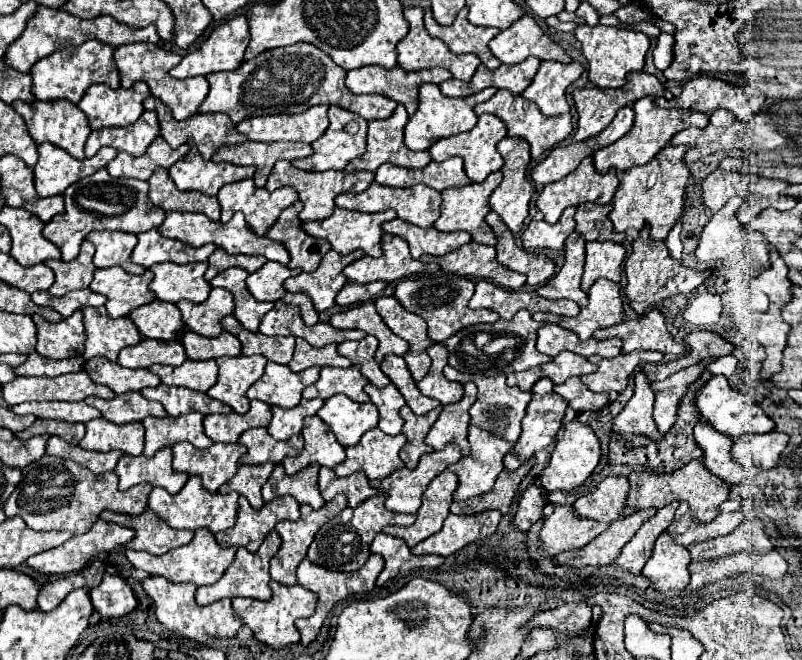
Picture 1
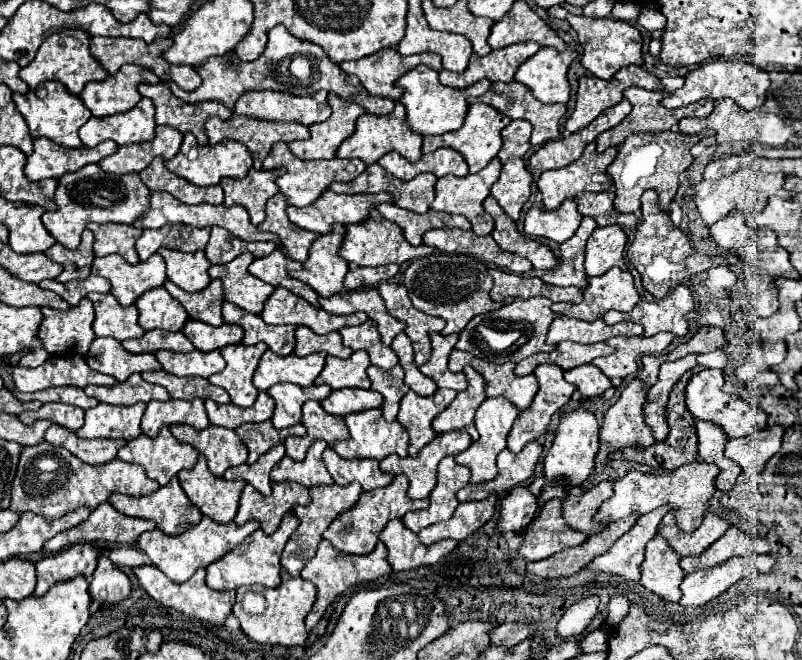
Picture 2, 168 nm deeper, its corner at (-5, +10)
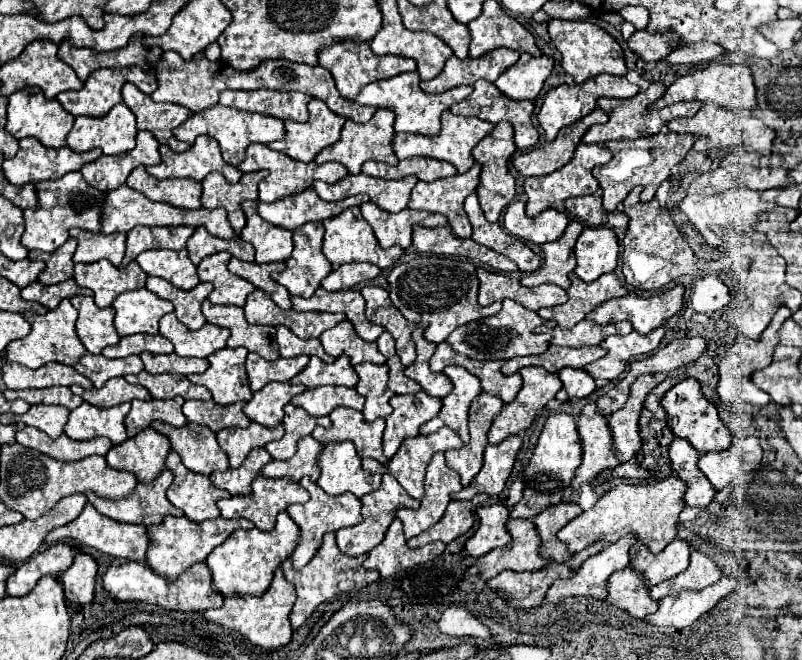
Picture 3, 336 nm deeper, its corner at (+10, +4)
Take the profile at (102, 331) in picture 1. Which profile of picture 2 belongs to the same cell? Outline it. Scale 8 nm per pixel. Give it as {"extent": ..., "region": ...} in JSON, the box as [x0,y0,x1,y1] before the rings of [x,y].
{"extent":[88,292,144,342],"region":[[[98,292],[88,294],[88,298],[92,300],[96,312],[94,320],[96,336],[112,336],[120,342],[144,336],[144,328],[138,324],[138,308],[134,304],[124,308],[118,304],[116,296]]]}

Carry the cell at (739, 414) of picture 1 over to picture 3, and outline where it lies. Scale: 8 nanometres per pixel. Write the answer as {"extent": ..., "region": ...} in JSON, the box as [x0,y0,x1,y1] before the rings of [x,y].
{"extent":[661,378,731,454],"region":[[[685,378],[685,380],[681,380],[679,384],[675,384],[675,386],[663,396],[661,406],[663,406],[665,412],[667,412],[667,426],[673,430],[673,434],[675,434],[677,438],[689,440],[691,446],[693,446],[695,450],[699,450],[701,454],[719,452],[719,450],[729,448],[729,444],[731,444],[731,432],[729,432],[729,428],[719,420],[715,406],[703,398],[701,386],[699,386],[699,382],[697,382],[695,378]]]}

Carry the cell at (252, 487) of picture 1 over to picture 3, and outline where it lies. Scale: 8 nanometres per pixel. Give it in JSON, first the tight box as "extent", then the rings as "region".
{"extent":[211,448,273,494],"region":[[[253,448],[239,468],[229,468],[225,472],[213,472],[211,480],[217,488],[227,490],[229,494],[251,494],[251,482],[261,472],[261,468],[273,458],[265,448]]]}

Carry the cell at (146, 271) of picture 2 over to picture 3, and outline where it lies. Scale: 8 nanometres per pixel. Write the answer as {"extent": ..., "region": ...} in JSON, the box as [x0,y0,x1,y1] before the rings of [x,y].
{"extent":[73,260,147,308],"region":[[[101,260],[93,264],[75,264],[73,278],[81,288],[91,288],[95,304],[105,308],[113,304],[117,294],[143,288],[147,274],[137,262],[117,268],[109,260]]]}

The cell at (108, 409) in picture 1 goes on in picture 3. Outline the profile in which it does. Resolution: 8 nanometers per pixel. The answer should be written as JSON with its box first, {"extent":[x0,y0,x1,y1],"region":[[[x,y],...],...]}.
{"extent":[71,378,151,408],"region":[[[113,378],[105,382],[99,390],[97,388],[85,390],[81,386],[71,386],[71,392],[81,396],[85,402],[93,406],[101,406],[101,408],[117,406],[117,404],[131,402],[131,400],[151,400],[151,394],[143,386],[129,384],[125,378]]]}

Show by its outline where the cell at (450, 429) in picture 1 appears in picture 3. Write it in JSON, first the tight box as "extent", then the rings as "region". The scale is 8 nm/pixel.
{"extent":[421,366,483,444],"region":[[[447,366],[443,374],[453,382],[453,392],[443,398],[443,408],[437,418],[429,420],[427,424],[421,426],[421,434],[433,434],[443,426],[449,426],[455,430],[461,440],[467,444],[469,442],[469,406],[473,398],[483,390],[479,384],[479,378],[467,372],[463,366]]]}

